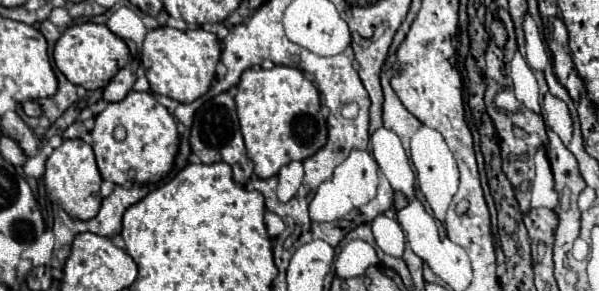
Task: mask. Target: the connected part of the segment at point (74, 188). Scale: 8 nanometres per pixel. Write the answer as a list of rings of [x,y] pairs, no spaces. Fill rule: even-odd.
[[[65,140],[63,146],[55,148],[53,154],[47,158],[43,182],[45,182],[45,188],[47,188],[49,200],[57,202],[71,218],[91,220],[99,212],[99,206],[101,206],[101,200],[103,200],[101,194],[99,194],[101,176],[99,176],[97,164],[95,164],[93,150],[87,142]]]

